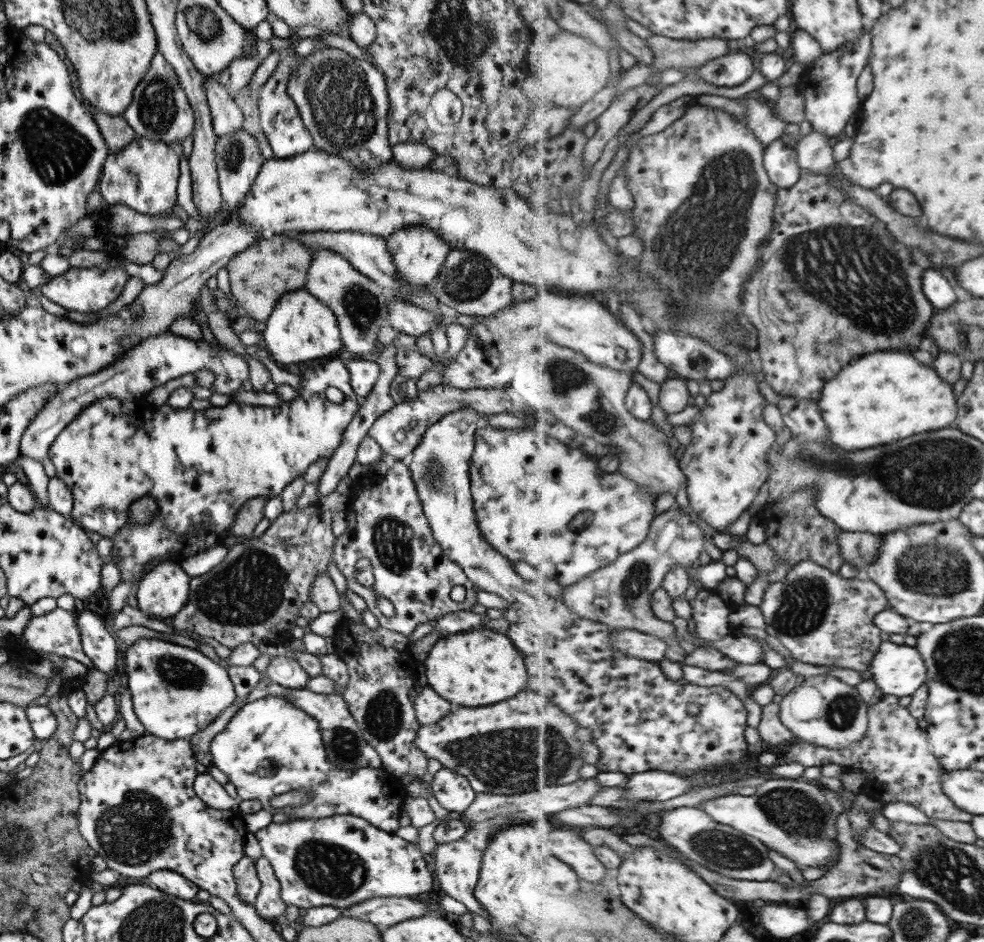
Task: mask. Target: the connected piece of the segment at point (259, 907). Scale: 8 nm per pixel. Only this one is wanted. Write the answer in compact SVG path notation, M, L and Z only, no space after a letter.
M265 858L254 860L254 867L260 887L252 906L261 920L274 922L278 916L284 915L286 908L280 897L279 881Z

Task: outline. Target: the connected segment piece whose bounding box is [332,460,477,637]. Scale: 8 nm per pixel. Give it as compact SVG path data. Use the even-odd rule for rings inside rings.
M390 460L385 475L376 478L369 490L369 494L359 494L349 506L347 504L344 514L347 528L343 534L334 538L332 561L345 577L347 588L364 600L379 628L408 637L415 626L423 622L435 621L447 613L469 611L477 603L477 589L433 540L408 468L401 460ZM359 558L367 558L370 562L374 577L373 589L366 589L354 580L353 565ZM453 586L463 586L465 589L461 602L455 602L449 597L449 590ZM377 596L383 596L391 602L393 617L381 615L375 604Z

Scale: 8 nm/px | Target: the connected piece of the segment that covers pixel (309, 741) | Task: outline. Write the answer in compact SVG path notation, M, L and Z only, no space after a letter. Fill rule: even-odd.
M267 695L239 706L223 730L213 737L209 748L212 766L221 771L235 787L237 802L257 800L262 810L274 815L279 812L270 806L274 796L285 792L300 792L309 795L309 801L299 807L286 808L284 812L287 817L323 819L341 814L357 816L383 832L394 832L398 827L401 804L405 798L399 780L383 767L351 771L333 768L325 754L318 722L284 698Z

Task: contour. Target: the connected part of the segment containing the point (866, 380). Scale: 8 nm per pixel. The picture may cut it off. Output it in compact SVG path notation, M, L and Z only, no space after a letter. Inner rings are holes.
M875 352L849 364L845 370L841 370L837 378L827 383L817 404L828 424L831 441L847 451L873 448L873 444L893 444L917 432L921 434L929 430L952 427L958 420L960 410L951 383L945 382L935 368L925 366L917 358L901 352Z

